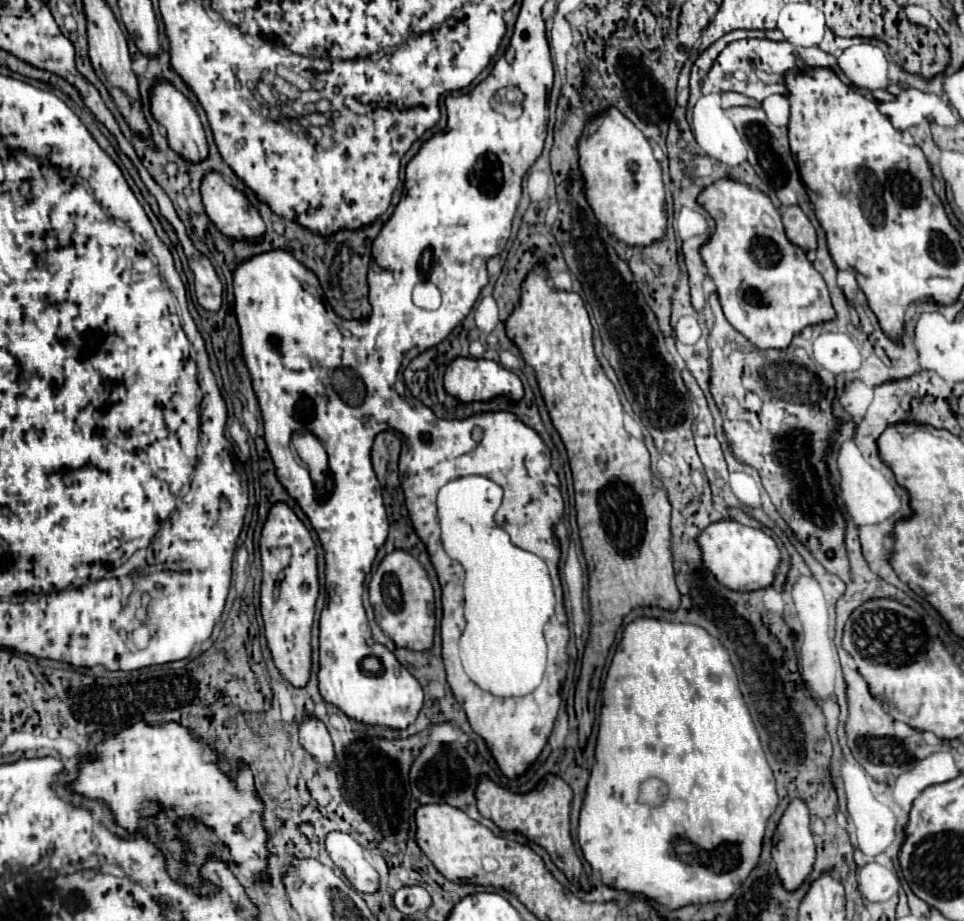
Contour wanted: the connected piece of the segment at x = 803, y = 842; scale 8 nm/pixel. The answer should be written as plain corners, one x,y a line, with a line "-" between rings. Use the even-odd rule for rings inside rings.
794,798
788,804
788,808
784,810
784,814
774,830
772,844
774,844
772,858
776,862
776,870
782,880
782,886
786,890
796,890
804,882
804,878
810,874
812,864
814,864
814,856
816,856
814,840
812,840
812,832
810,832
810,812
808,812
808,806
802,798

